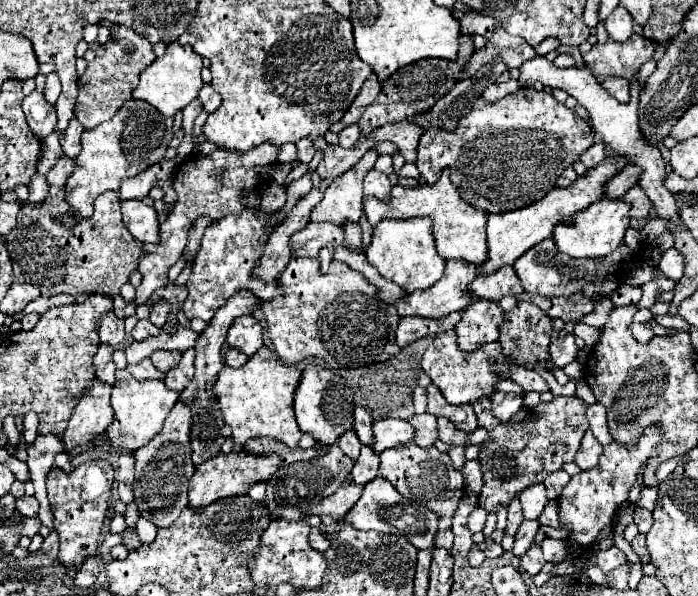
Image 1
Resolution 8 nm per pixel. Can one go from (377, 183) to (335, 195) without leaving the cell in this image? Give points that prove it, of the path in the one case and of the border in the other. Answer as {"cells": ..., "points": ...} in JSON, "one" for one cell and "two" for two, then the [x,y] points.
{"cells":"two","points":[[365,197],[363,193],[363,177],[365,176],[365,173],[368,172],[368,170],[373,169]]}

